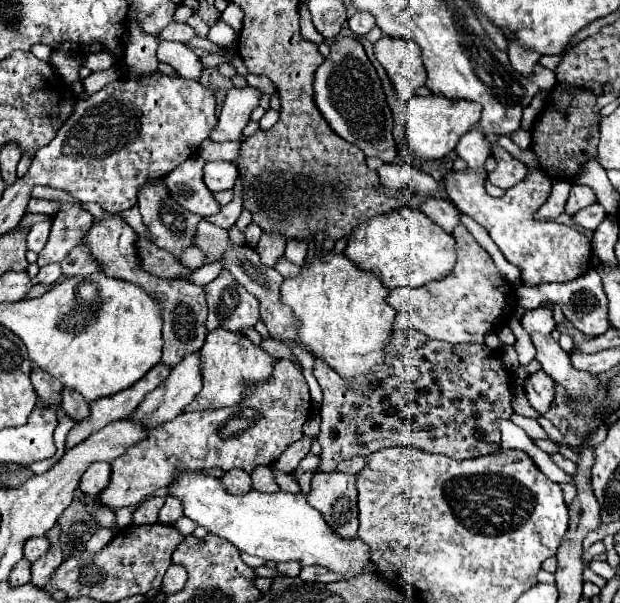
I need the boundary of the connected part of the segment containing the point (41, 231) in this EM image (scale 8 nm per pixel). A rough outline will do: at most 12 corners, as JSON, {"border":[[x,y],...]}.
{"border":[[36,223],[28,231],[28,249],[40,253],[48,241],[50,223]]}

